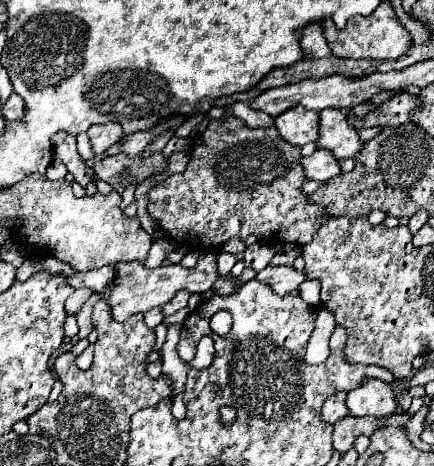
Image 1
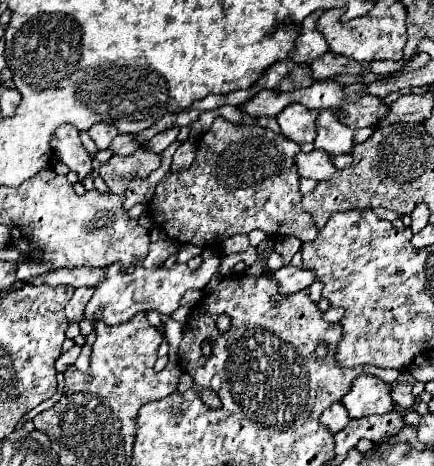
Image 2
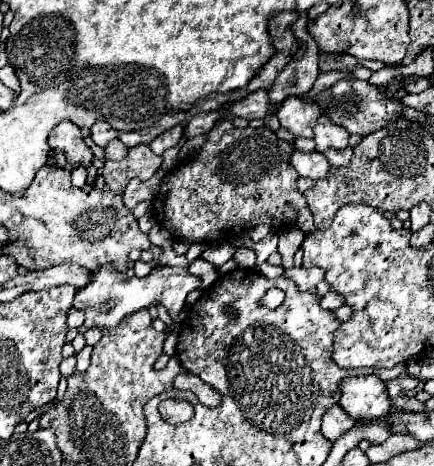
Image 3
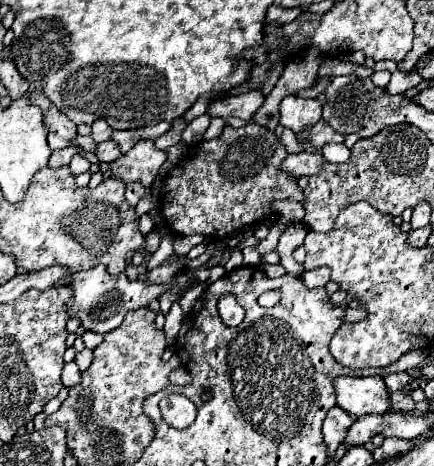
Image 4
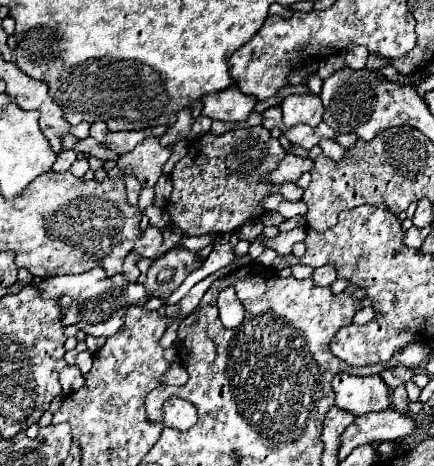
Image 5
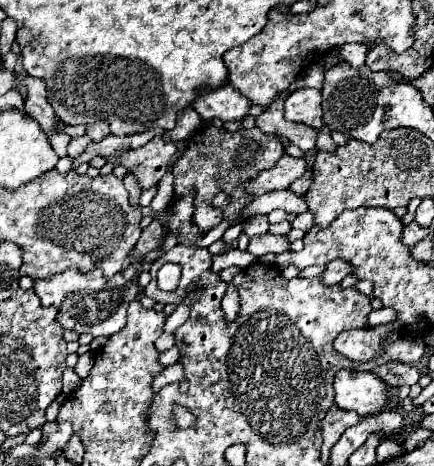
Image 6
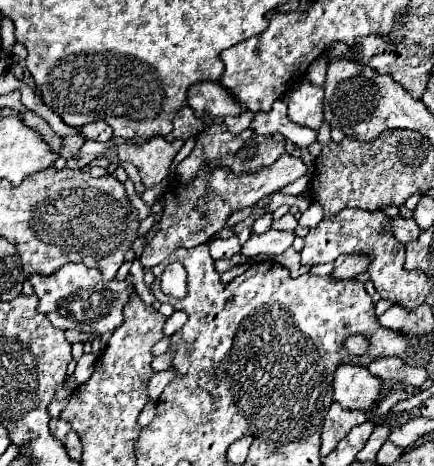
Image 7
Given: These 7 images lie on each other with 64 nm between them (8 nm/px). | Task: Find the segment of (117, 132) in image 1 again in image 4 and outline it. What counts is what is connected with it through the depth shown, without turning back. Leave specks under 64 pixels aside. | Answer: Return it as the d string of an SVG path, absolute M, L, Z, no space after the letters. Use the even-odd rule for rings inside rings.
M98 120L92 124L90 136L94 138L94 142L106 142L106 140L110 140L110 134L112 134L112 128L108 128L106 120Z

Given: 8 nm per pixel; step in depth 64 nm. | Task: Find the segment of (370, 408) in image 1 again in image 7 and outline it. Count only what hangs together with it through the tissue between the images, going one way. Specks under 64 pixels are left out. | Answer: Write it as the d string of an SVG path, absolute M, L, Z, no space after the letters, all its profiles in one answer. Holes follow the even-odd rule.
M342 364L334 372L334 400L338 404L342 404L342 408L348 408L348 410L368 410L368 408L372 408L380 400L380 388L382 388L382 380L372 376L364 366Z

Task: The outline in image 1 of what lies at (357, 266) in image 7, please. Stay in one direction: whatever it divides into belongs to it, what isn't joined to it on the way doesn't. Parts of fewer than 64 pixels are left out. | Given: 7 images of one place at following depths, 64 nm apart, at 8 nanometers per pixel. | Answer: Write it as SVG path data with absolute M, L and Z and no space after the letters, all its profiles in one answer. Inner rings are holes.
M266 266L258 272L256 280L268 284L276 294L284 296L294 292L302 282L306 282L306 274L294 270L292 266Z

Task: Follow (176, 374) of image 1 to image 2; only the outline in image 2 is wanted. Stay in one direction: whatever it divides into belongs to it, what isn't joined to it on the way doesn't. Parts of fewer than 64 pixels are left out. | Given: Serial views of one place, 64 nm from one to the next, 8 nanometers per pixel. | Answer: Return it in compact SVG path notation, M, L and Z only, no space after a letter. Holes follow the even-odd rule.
M162 314L162 324L164 324L164 336L166 336L166 340L170 342L170 352L168 352L168 356L170 356L170 362L178 362L178 344L180 344L180 340L182 340L182 324L180 322L176 322L176 320L172 320L170 316L166 316L166 314Z

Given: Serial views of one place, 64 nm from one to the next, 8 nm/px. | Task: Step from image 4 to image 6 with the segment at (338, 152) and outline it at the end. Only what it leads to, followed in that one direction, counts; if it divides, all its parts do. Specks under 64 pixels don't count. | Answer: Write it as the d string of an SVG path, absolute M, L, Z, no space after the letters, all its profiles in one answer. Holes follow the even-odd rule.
M322 128L320 132L318 132L318 142L316 142L316 148L318 150L332 150L332 148L336 148L336 144L332 142L332 138L330 138L330 130L328 128Z

